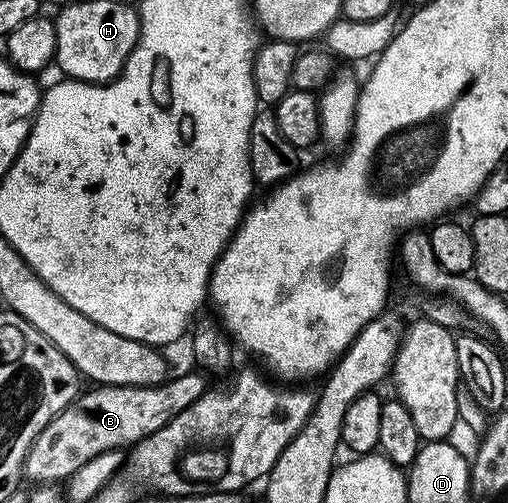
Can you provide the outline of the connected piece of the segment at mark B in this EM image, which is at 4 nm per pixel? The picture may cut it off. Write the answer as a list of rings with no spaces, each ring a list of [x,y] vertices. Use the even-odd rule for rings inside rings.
[[[193,372],[183,381],[171,376],[165,383],[152,387],[100,385],[90,387],[87,393],[85,390],[67,409],[60,411],[60,415],[40,431],[40,435],[36,435],[22,463],[23,478],[27,482],[34,481],[30,483],[35,486],[65,482],[80,466],[100,454],[125,450],[160,431],[160,427],[176,419],[184,407],[192,407],[192,403],[206,393],[208,382],[202,378],[205,376],[201,372]]]

